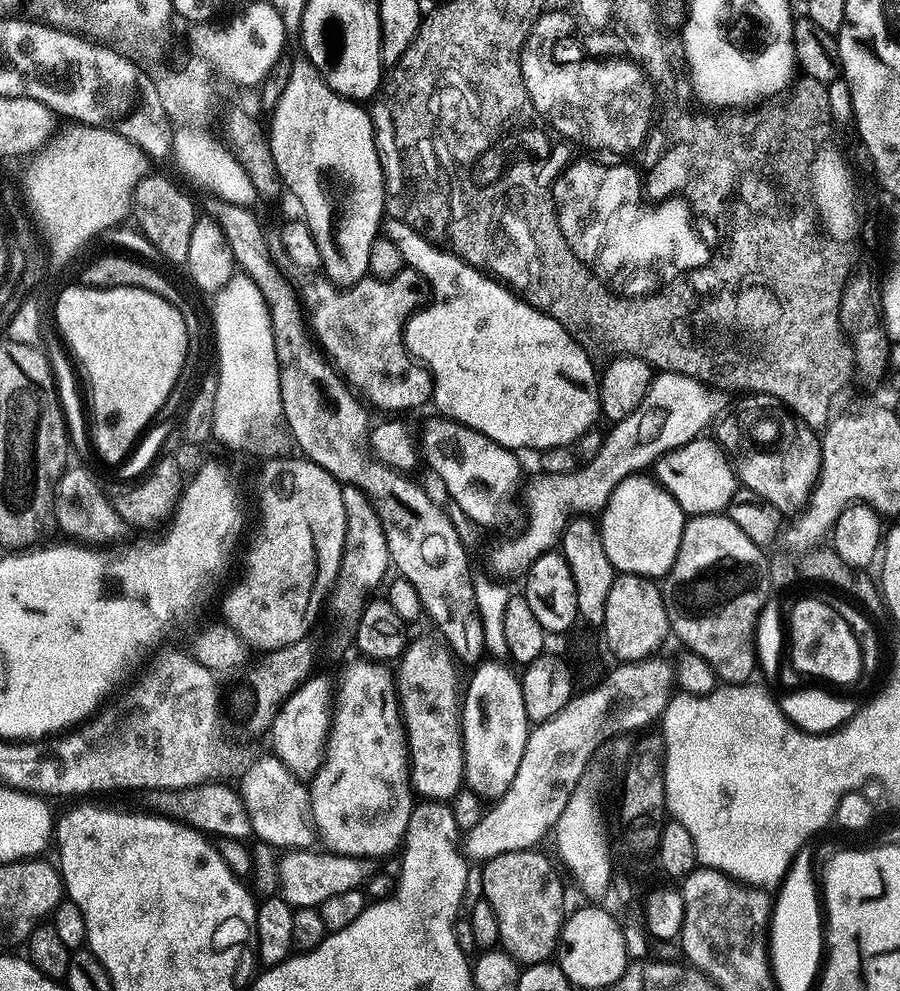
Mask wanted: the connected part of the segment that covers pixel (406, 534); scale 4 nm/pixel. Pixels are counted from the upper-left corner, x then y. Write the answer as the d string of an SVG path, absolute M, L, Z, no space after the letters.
M215 198L208 201L210 202L206 209L207 215L221 226L226 242L230 244L230 250L233 251L235 267L254 280L269 308L270 322L273 326L274 350L277 351L277 362L280 367L282 420L288 423L288 428L292 431L290 436L295 447L305 457L329 471L342 485L357 488L366 494L366 498L372 503L382 522L391 567L399 575L408 579L410 585L417 590L423 611L427 616L429 614L432 619L436 620L445 642L456 651L455 659L461 665L463 665L462 663L472 664L471 666L479 665L485 659L486 653L482 618L478 612L478 602L474 596L474 586L472 585L474 571L472 572L471 566L468 565L468 552L464 549L467 548L465 541L461 540L458 530L453 526L451 515L447 511L444 513L428 497L427 490L419 488L411 480L411 475L380 463L367 451L364 453L356 449L365 447L366 437L370 432L368 414L363 406L356 401L355 394L347 388L349 385L344 376L337 371L331 359L322 351L309 321L306 319L305 305L304 308L300 305L300 300L296 297L295 286L284 277L283 270L276 265L276 260L272 257L272 248L268 245L268 236L264 233L259 218L255 216L255 211L251 207L232 205L230 202Z

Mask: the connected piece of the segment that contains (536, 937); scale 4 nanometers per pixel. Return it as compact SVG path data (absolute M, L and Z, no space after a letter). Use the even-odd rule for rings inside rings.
M527 848L483 861L480 888L483 899L492 903L498 918L500 944L520 966L552 960L564 928L564 884L556 868L540 853Z

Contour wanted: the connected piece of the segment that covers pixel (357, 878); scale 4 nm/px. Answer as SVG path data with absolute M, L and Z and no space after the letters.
M288 850L279 857L279 891L285 900L298 908L319 908L326 898L334 898L334 894L346 894L346 890L363 889L374 873L373 861L363 856L340 856L327 850Z

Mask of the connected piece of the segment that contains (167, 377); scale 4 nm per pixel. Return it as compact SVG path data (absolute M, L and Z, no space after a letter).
M75 287L62 289L56 306L54 302L54 324L79 367L84 367L88 384L92 387L90 440L95 455L100 455L108 464L120 464L135 446L136 439L143 434L148 420L155 418L156 411L164 402L164 396L165 400L171 397L173 381L181 379L178 358L189 355L190 336L182 330L182 317L178 308L158 298L158 294L150 294L141 288Z

